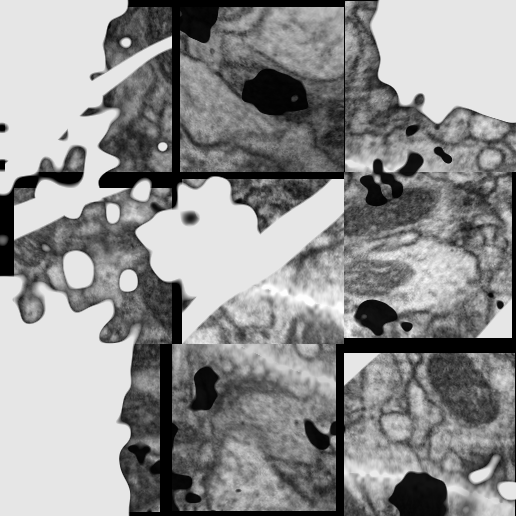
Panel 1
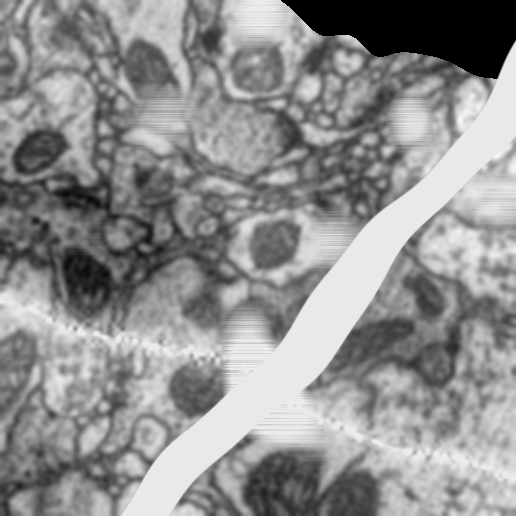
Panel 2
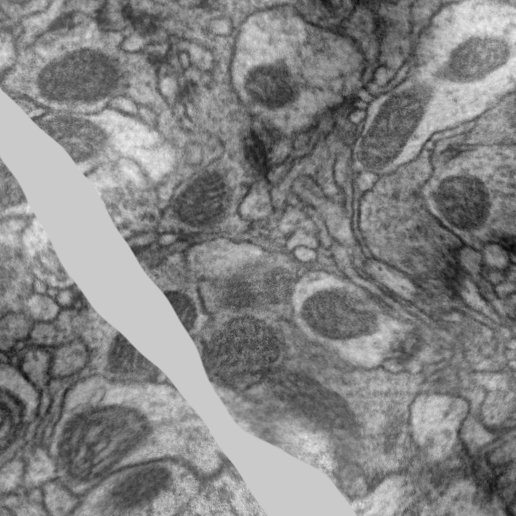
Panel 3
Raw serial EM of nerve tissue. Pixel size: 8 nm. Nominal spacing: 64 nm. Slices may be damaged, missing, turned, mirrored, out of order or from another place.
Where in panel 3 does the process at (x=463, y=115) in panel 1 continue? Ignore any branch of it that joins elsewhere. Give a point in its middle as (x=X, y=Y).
(x=515, y=281)

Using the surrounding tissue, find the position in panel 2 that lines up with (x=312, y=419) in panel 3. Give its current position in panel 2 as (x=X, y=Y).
(x=373, y=357)

